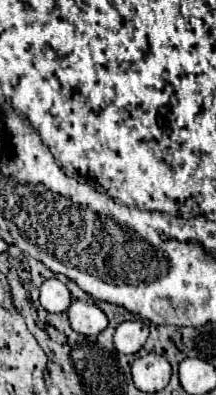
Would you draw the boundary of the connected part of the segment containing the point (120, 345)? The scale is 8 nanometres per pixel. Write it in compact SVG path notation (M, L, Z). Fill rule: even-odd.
M126 321L126 323L120 323L116 327L116 333L114 333L114 349L118 353L124 353L124 355L134 355L138 353L146 339L148 339L148 327L142 323L142 321Z

